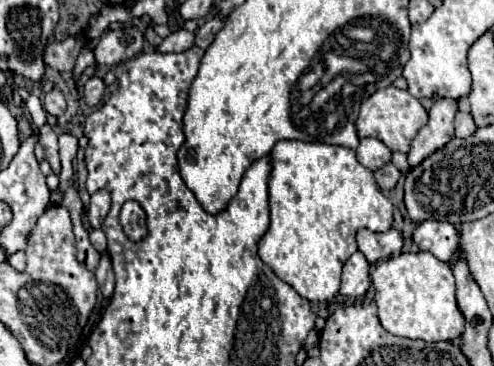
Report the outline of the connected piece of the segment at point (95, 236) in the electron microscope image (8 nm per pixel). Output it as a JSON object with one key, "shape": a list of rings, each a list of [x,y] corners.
{"shape":[[[91,230],[91,232],[89,232],[89,238],[91,238],[93,248],[95,248],[99,254],[103,254],[105,248],[107,248],[107,240],[105,240],[103,230]]]}

